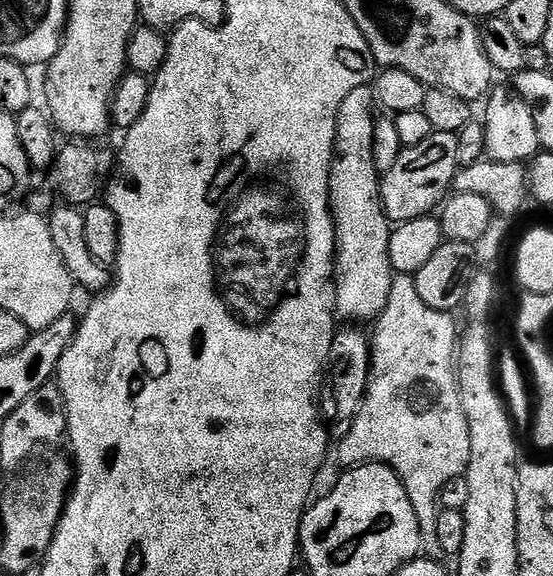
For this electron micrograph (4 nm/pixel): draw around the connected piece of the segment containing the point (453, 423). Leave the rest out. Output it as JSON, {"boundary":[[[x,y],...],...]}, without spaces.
{"boundary":[[[399,273],[394,276],[387,307],[383,307],[381,316],[376,318],[372,326],[372,361],[365,397],[358,407],[350,433],[339,441],[342,466],[376,463],[388,465],[397,473],[397,478],[407,491],[407,499],[411,499],[411,507],[415,507],[421,544],[425,547],[433,547],[437,543],[441,514],[439,502],[443,487],[447,487],[451,479],[462,476],[471,459],[471,431],[467,427],[467,415],[463,415],[461,392],[457,386],[459,325],[457,329],[453,319],[453,313],[435,311],[423,303],[417,282],[410,274]]]}

